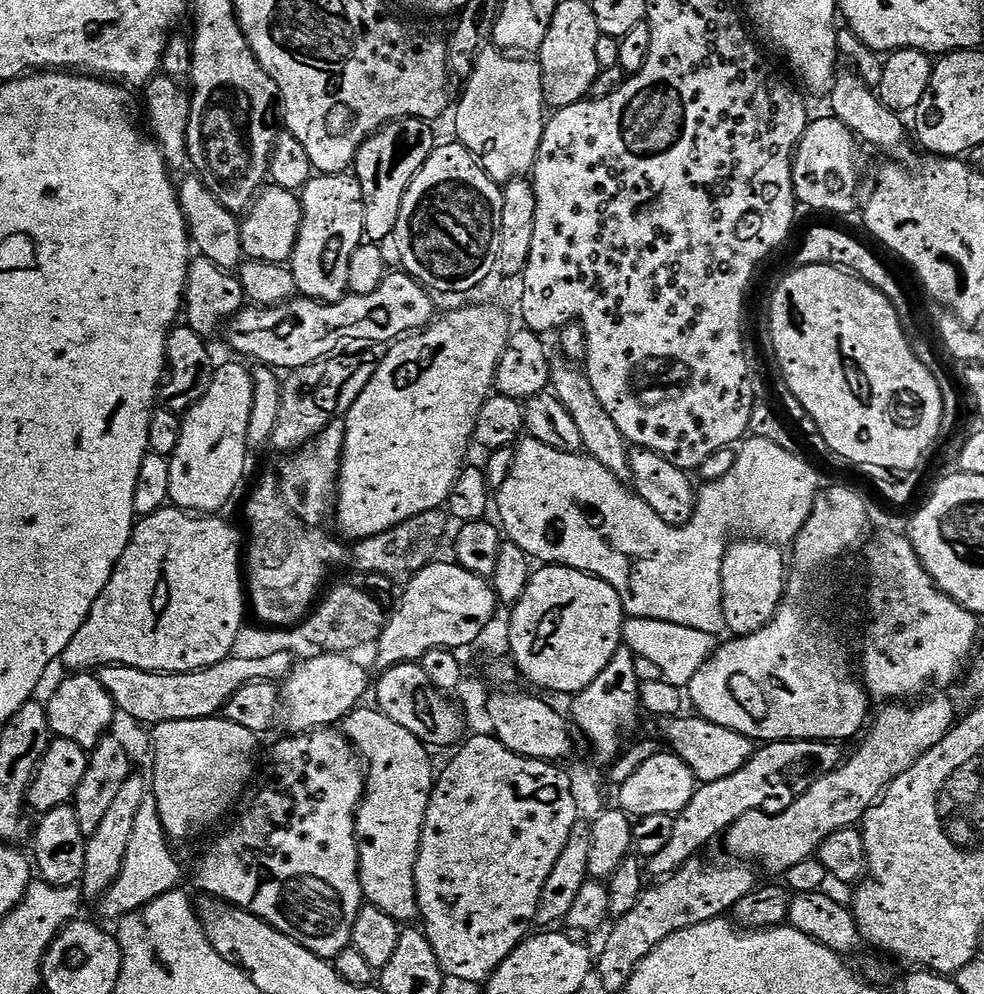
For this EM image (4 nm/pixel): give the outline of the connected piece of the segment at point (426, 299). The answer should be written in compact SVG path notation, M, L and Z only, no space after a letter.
M403 270L389 271L374 294L347 295L333 304L293 298L272 308L245 306L226 325L228 340L236 352L273 370L295 370L339 353L347 340L387 345L423 330L437 315L429 289Z

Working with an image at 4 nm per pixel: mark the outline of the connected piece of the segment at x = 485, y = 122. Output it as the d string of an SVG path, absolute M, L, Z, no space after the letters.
M495 46L481 48L456 108L455 139L463 144L498 185L527 177L536 164L546 123L542 70L532 58L521 58Z

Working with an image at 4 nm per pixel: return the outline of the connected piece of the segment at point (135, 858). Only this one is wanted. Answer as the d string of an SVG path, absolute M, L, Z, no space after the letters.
M151 792L145 793L143 802L138 808L137 819L134 821L122 874L116 879L111 890L104 893L100 902L106 915L119 918L136 909L147 907L154 898L177 889L180 866L170 847L172 846L162 826L161 815L158 814L157 799Z

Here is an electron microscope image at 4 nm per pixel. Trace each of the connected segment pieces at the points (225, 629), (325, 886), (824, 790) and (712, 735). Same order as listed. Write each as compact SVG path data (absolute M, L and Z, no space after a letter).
M175 506L159 508L154 514L137 519L130 542L122 558L116 563L116 569L106 590L102 590L98 602L94 602L82 630L78 630L70 646L66 646L62 664L65 664L73 673L99 670L107 668L109 664L125 664L147 672L196 672L199 668L209 668L230 656L234 640L239 637L241 629L246 624L244 621L245 581L242 579L242 536L241 533L239 536L226 521L220 519L224 518L216 514L193 514Z
M317 730L303 734L289 735L289 740L280 740L272 748L272 765L268 768L268 781L260 788L260 793L252 800L252 805L236 820L229 832L224 832L204 852L200 865L196 868L196 884L209 897L215 898L234 908L252 912L260 920L274 926L286 938L294 938L306 950L318 954L322 959L331 961L342 950L350 947L354 934L354 922L362 907L360 890L360 847L356 841L356 809L364 799L366 787L366 768L351 740L340 730Z
M931 696L911 706L896 702L885 707L888 709L877 720L875 717L871 721L870 731L859 741L860 749L853 756L851 753L839 768L825 772L815 782L809 783L804 788L808 789L785 812L777 816L771 816L768 810L742 814L742 818L731 824L726 833L728 852L732 855L729 857L751 862L783 877L790 866L813 859L830 834L859 825L868 809L884 795L885 788L897 776L910 770L918 758L938 746L938 742L942 742L944 735L957 723L958 715L951 698Z
M673 716L659 721L660 732L669 744L671 755L684 760L686 766L695 774L700 784L718 782L720 778L730 778L750 762L754 751L754 741L726 726L718 726L703 718L692 720L688 716Z

